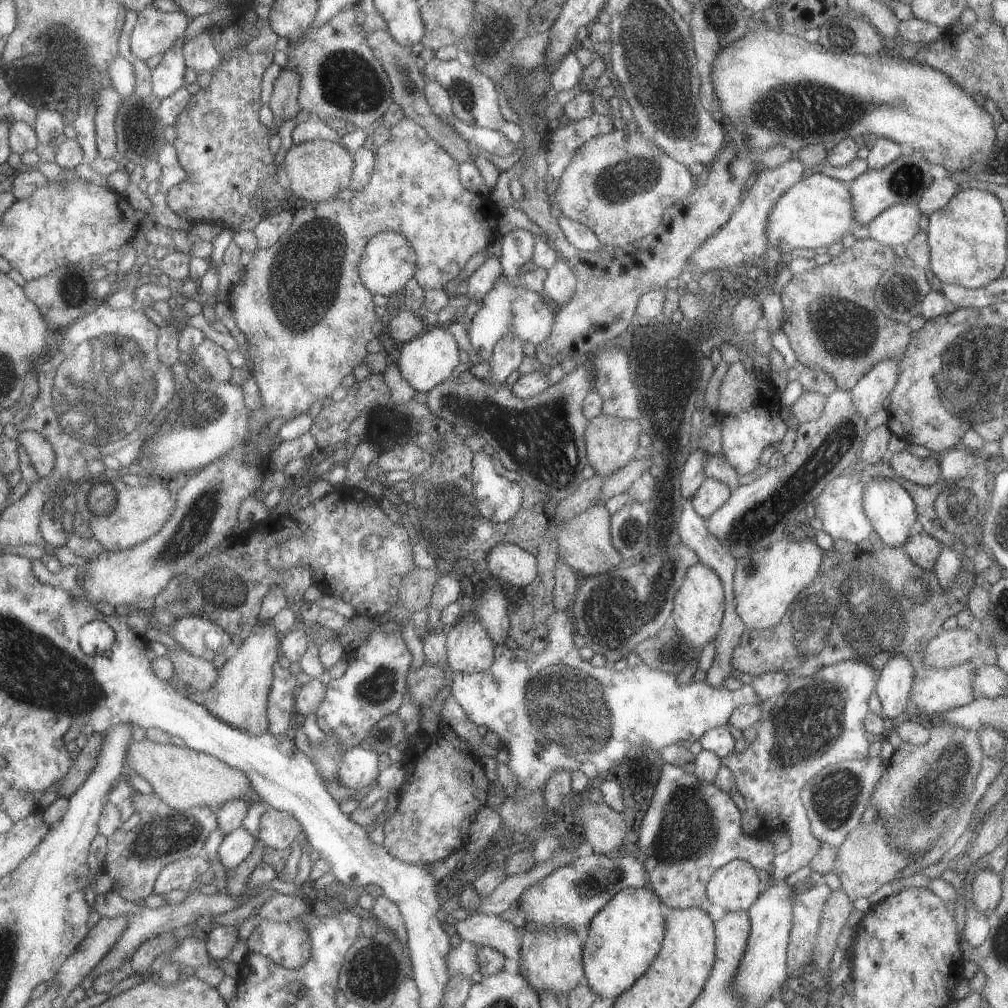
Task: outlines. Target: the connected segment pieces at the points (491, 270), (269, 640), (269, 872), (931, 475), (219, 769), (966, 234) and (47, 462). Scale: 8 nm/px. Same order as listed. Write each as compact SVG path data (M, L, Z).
M487 260L465 284L467 284L467 292L465 298L469 300L467 304L481 304L485 300L485 296L493 290L495 282L499 280L499 276L505 274L501 260Z
M275 618L259 620L241 646L227 658L225 666L217 674L215 684L203 694L203 706L231 726L245 728L255 734L273 732L271 720L267 718L267 696L275 680L275 664L281 658L281 640L283 638L275 626Z
M259 864L251 874L249 874L249 880L247 880L247 884L245 884L245 892L243 894L229 894L229 892L213 892L213 894L203 894L203 892L199 892L199 890L187 890L187 898L183 900L183 902L179 902L179 904L175 904L175 906L161 906L161 908L147 908L147 906L135 906L135 904L131 904L131 902L127 902L121 894L117 894L117 892L109 892L109 894L105 894L105 896L99 896L97 898L97 912L103 916L103 918L109 918L109 920L117 920L117 918L127 918L127 930L123 932L123 940L119 940L119 944L115 944L115 948L113 948L113 952L111 952L111 956L107 956L105 960L103 960L103 964L99 964L99 968L95 970L95 974L91 974L91 976L87 976L85 978L85 982L83 982L83 990L87 992L89 988L93 988L93 980L95 980L95 976L97 976L97 972L107 972L107 970L119 970L119 966L123 964L123 960L129 956L129 958L133 958L133 954L135 954L135 950L143 944L143 942L147 942L149 938L157 938L157 936L161 936L161 934L167 934L167 932L171 932L171 930L179 930L179 928L185 928L185 926L191 926L191 924L195 924L195 922L199 922L199 920L203 920L203 916L223 916L223 914L227 914L227 912L233 912L233 910L237 910L239 906L243 906L247 900L251 900L253 896L257 896L259 892L267 892L269 890L269 884L273 882L277 878L277 874L275 874L275 868L273 866L269 866L269 864Z
M901 452L889 460L889 466L893 470L893 476L899 476L915 486L921 486L921 488L929 488L939 480L937 456L921 460L907 452Z
M143 740L131 746L131 752L127 756L127 766L153 788L153 792L159 796L163 804L179 812L191 808L221 810L225 804L235 800L247 802L247 810L251 810L257 804L267 806L247 772L233 768L215 756L189 750L187 746L169 746Z
M961 190L943 208L929 216L927 224L929 270L943 286L977 290L1003 274L1007 254L1007 224L995 196L983 190Z
M35 430L19 432L17 442L29 456L29 460L31 460L33 468L39 472L41 480L51 478L57 468L57 454L55 454L51 442L41 432L35 432Z

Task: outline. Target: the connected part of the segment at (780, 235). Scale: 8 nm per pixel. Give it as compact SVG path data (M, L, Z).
M819 170L807 172L795 184L785 188L779 198L775 198L773 206L769 206L765 224L763 224L763 238L767 250L775 250L781 258L787 258L795 248L811 248L835 244L843 232L847 232L851 224L851 206L847 200L847 186L837 182Z

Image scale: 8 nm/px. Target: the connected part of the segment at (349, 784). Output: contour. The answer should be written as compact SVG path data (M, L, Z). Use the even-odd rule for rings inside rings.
M355 746L347 752L345 762L341 764L341 780L345 788L353 788L359 794L359 788L365 792L367 788L373 788L377 784L377 778L381 774L381 764L379 764L379 752L365 748L365 746Z

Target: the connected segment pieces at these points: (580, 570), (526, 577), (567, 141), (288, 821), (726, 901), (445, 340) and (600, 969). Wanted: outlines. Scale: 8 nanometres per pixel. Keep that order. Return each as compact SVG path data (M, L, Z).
M593 506L587 512L571 518L565 522L559 530L559 556L565 560L581 578L585 576L599 576L613 570L619 570L621 566L627 566L623 554L617 550L613 542L613 516L605 506Z
M499 544L493 548L487 566L489 574L499 576L503 582L515 586L517 590L525 590L541 576L539 558L515 544Z
M593 114L593 116L587 116L583 120L571 122L571 124L561 122L561 124L553 126L555 130L551 134L551 140L545 144L547 162L549 162L549 170L545 174L545 184L547 184L549 196L557 194L565 168L575 158L579 148L583 148L583 144L587 144L589 140L615 132L613 122L615 122L613 116Z
M267 808L261 818L261 844L275 850L291 850L291 844L301 838L301 824L287 812L279 812L275 808Z
M733 860L725 864L709 884L709 900L727 910L749 910L759 898L757 888L757 870L743 860Z
M445 326L441 328L431 328L423 338L411 340L409 344L405 344L403 348L403 356L401 356L401 372L403 372L403 380L421 394L429 394L433 388L439 388L439 384L447 382L447 378L451 376L451 372L461 364L459 362L459 344L457 340L447 332Z
M647 888L623 890L591 922L583 956L587 966L585 980L597 992L599 1000L619 1000L655 964L667 936L667 916L661 904L657 894Z

